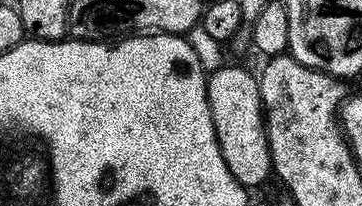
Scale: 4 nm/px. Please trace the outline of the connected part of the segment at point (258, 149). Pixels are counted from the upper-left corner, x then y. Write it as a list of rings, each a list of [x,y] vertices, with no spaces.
[[[223,65],[209,72],[206,80],[206,100],[212,113],[214,132],[224,157],[224,165],[236,177],[241,187],[253,189],[266,178],[271,178],[274,162],[270,156],[270,142],[266,136],[266,125],[262,109],[262,98],[258,80],[242,67]]]

